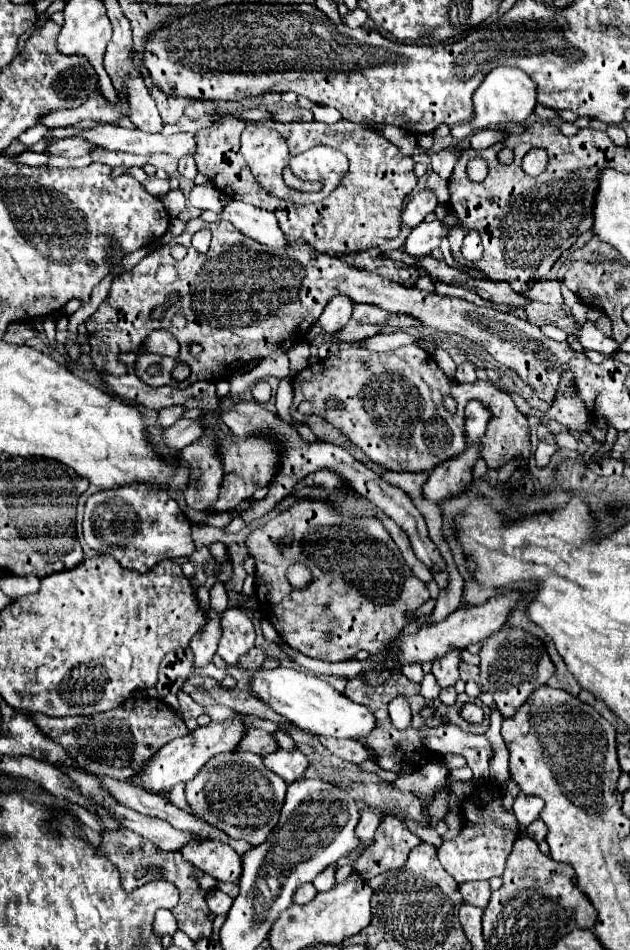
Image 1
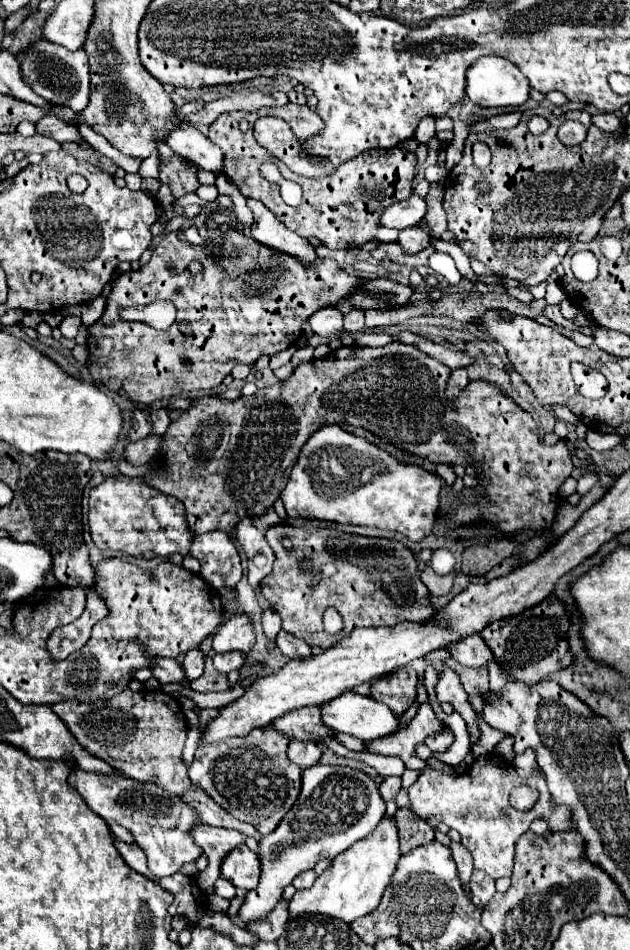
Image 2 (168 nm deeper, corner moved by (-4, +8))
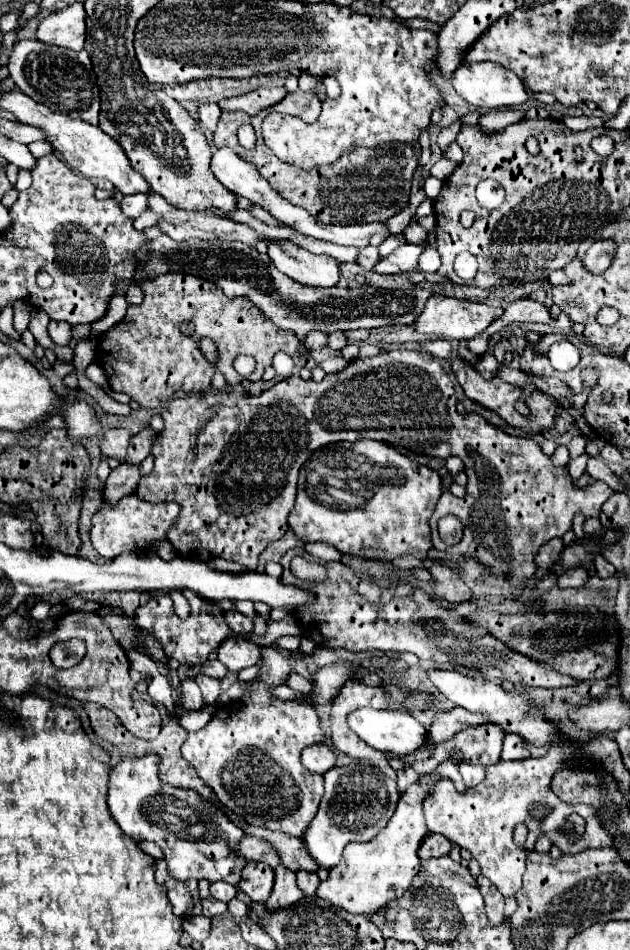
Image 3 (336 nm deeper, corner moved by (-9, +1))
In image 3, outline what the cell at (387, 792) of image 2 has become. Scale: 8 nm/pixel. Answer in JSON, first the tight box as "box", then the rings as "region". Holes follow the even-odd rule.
{"box":[398,766,418,792],"region":[[[406,766],[402,770],[398,770],[398,790],[404,792],[406,786],[410,786],[414,780],[418,780],[418,772],[412,768],[412,766]]]}

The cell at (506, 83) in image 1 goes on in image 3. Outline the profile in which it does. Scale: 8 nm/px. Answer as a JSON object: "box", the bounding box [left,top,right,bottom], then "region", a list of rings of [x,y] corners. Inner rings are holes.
{"box":[452,62,528,110],"region":[[[470,62],[470,64],[460,64],[456,70],[454,70],[454,76],[452,76],[452,86],[454,90],[470,104],[474,104],[476,108],[482,108],[482,110],[494,110],[494,108],[512,108],[512,106],[522,106],[526,100],[528,100],[528,92],[524,88],[524,84],[520,82],[520,78],[494,64],[494,62]]]}

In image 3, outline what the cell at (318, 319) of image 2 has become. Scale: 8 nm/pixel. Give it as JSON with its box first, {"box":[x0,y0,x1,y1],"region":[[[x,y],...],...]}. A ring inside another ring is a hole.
{"box":[304,332,326,350],"region":[[[308,332],[306,340],[304,340],[304,348],[306,350],[318,350],[318,348],[324,348],[326,346],[326,336],[324,332]]]}

